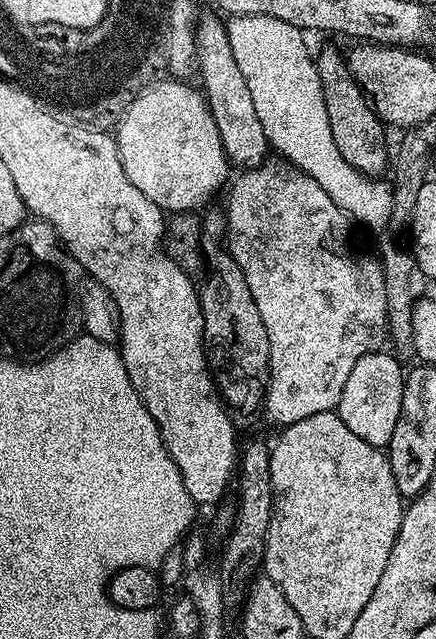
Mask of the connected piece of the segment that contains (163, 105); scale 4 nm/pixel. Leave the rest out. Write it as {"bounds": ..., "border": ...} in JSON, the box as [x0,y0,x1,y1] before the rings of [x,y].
{"bounds":[114,78,230,213],"border":[[[164,78],[151,88],[144,89],[120,117],[114,139],[126,178],[130,178],[130,182],[134,182],[134,186],[138,186],[138,190],[142,190],[142,194],[146,194],[146,198],[164,209],[165,213],[196,212],[220,187],[223,189],[229,183],[230,161],[224,153],[222,138],[218,138],[218,126],[212,111],[203,95],[197,89],[195,92],[188,82]]]}

